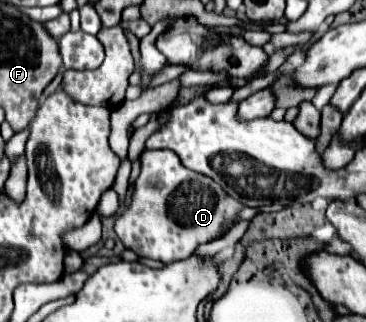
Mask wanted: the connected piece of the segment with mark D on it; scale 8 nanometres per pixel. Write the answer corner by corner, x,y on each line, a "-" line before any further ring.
143,151
141,175
135,181
131,205
115,217
113,231
139,257
173,263
187,259
199,245
223,237
225,223
235,221
243,207
241,201
221,191
209,177
183,167
173,151

